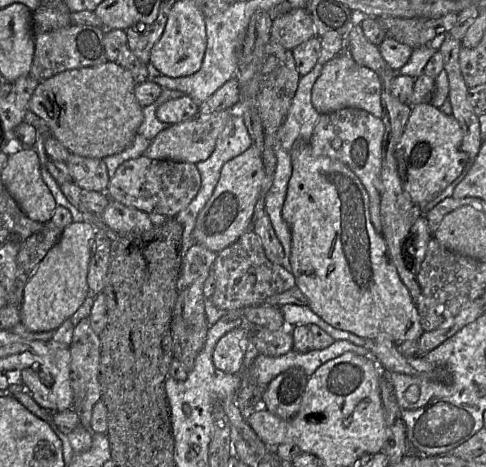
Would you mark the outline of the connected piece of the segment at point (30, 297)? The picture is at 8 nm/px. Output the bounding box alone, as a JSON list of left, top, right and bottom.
[19,221,97,332]

